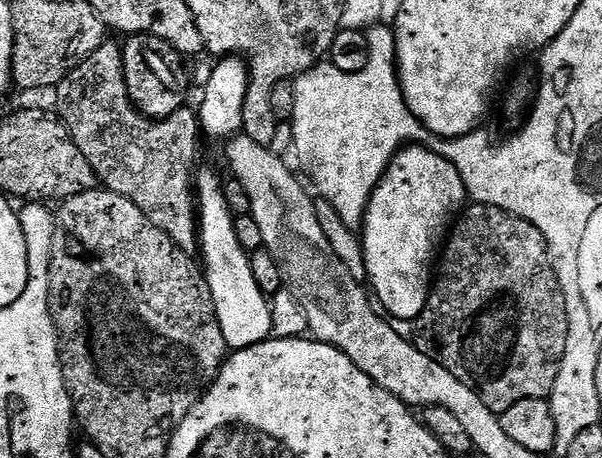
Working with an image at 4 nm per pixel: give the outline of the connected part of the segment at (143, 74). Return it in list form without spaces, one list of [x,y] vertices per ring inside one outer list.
[[[134,35],[122,45],[124,83],[128,87],[130,102],[154,121],[172,115],[183,108],[186,97],[186,73],[182,70],[183,54],[158,37]]]

